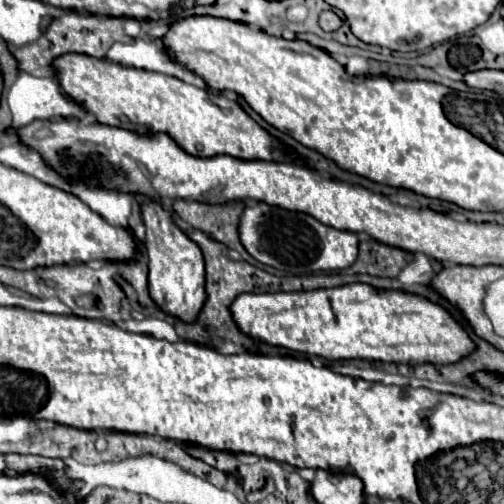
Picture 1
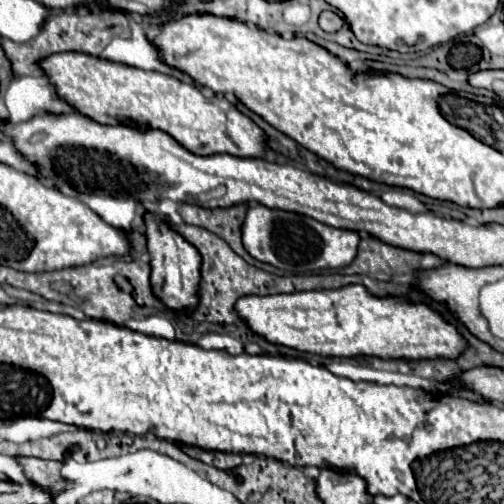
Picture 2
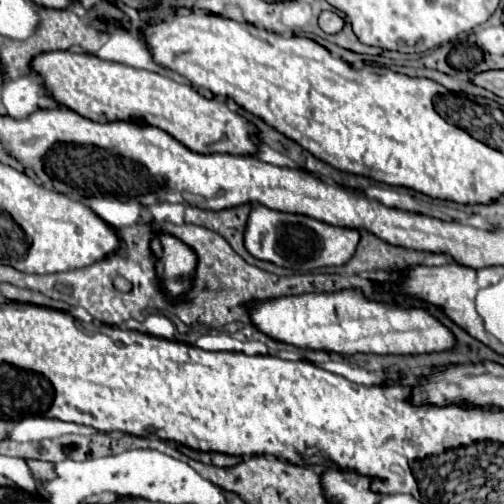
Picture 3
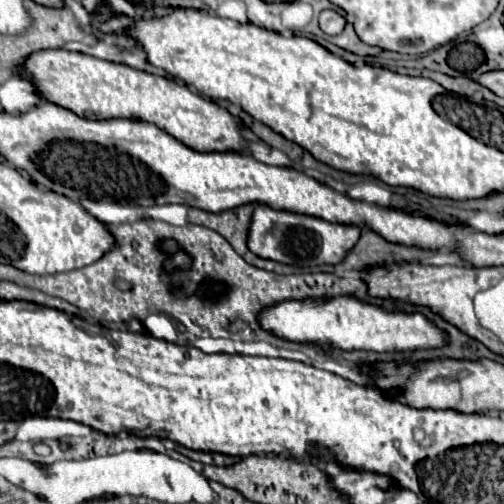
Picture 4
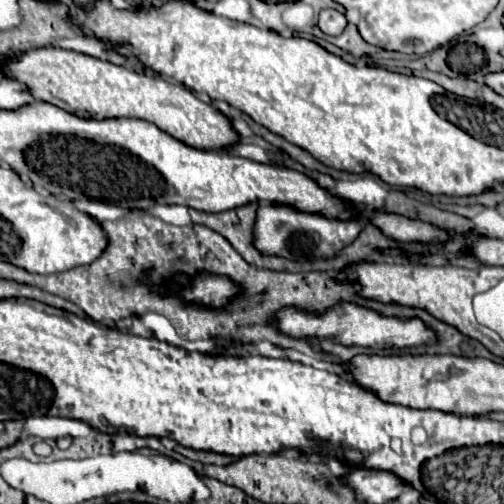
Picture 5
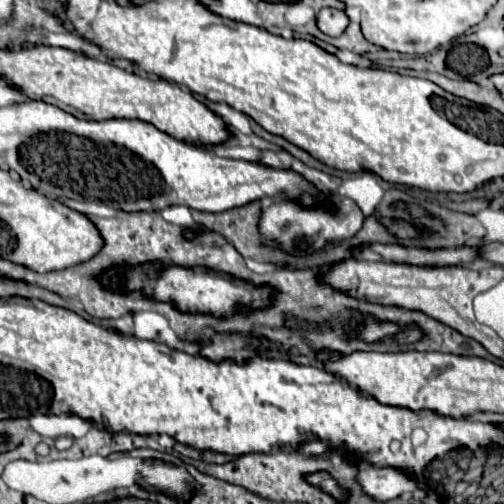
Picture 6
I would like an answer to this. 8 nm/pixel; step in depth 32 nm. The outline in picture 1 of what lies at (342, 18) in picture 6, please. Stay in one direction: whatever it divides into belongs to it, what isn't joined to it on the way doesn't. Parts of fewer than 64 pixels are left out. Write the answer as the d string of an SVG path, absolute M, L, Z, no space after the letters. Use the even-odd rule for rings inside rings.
M332 10L320 14L320 28L322 28L324 32L334 32L334 30L338 30L340 26L342 26L342 20L340 20Z

